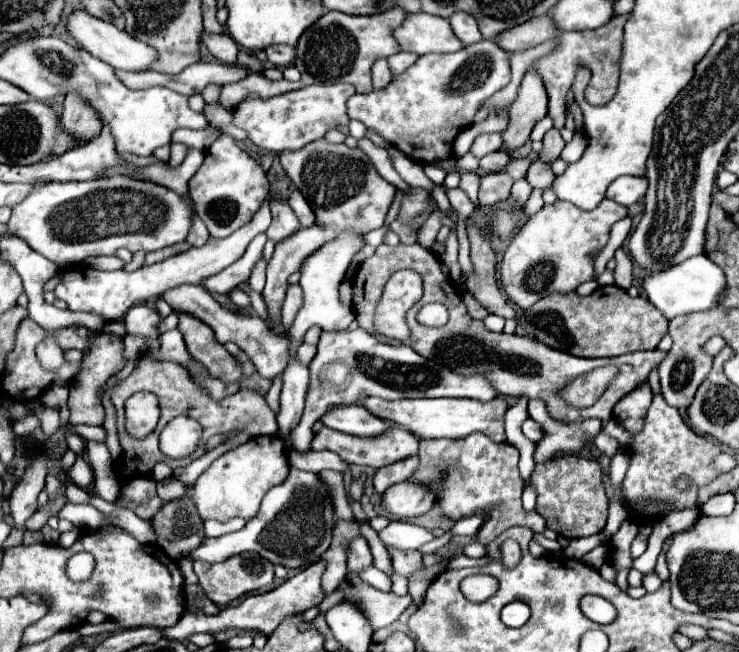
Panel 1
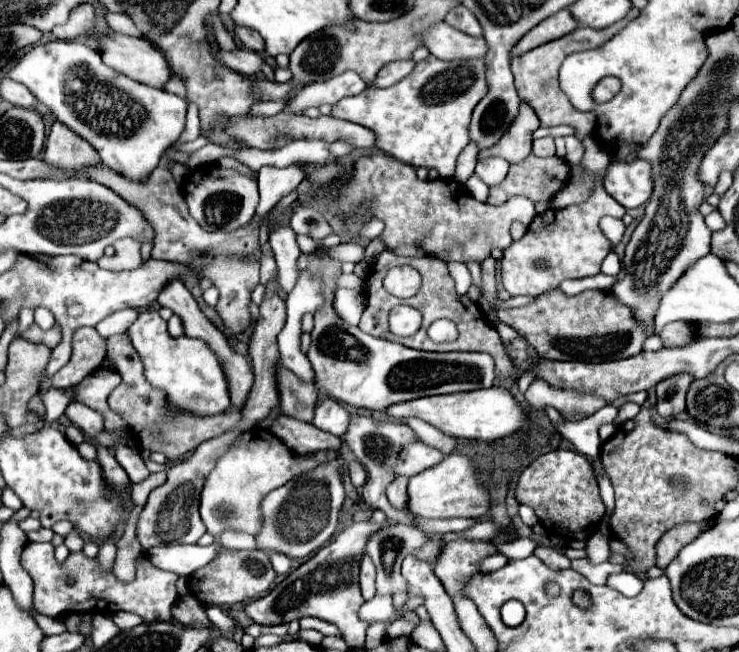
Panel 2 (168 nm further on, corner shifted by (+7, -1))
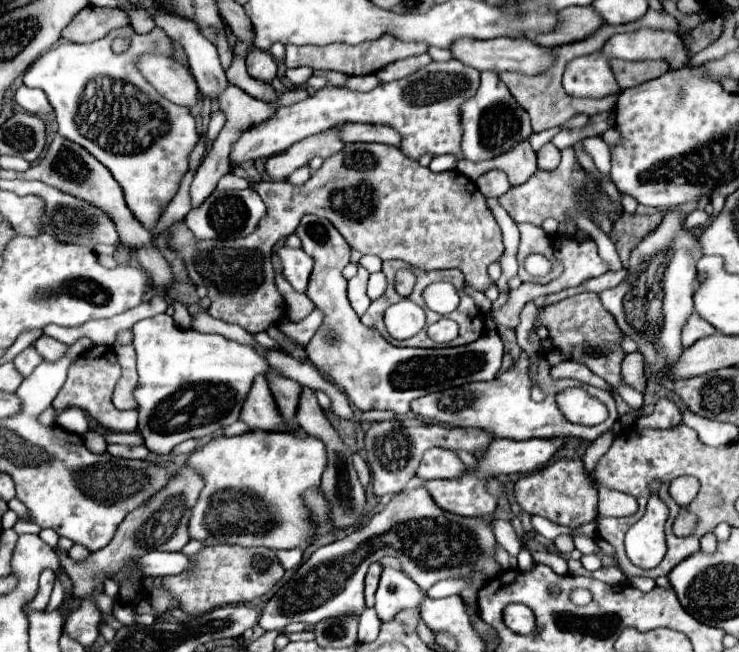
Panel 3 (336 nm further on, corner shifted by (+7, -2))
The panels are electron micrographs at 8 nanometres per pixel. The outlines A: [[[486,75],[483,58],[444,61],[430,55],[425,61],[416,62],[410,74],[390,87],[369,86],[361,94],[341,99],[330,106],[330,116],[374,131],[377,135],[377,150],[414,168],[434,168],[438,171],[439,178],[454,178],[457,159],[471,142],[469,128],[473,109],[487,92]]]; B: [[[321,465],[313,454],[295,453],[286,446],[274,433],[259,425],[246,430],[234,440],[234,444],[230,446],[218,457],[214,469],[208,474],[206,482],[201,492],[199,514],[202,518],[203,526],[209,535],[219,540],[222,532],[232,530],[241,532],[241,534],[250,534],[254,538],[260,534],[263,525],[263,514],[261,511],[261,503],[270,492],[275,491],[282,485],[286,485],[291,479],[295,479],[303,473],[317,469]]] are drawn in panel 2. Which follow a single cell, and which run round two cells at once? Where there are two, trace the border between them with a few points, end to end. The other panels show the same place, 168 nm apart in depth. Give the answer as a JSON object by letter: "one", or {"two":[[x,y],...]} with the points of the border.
{"A":"one","B":"one"}

